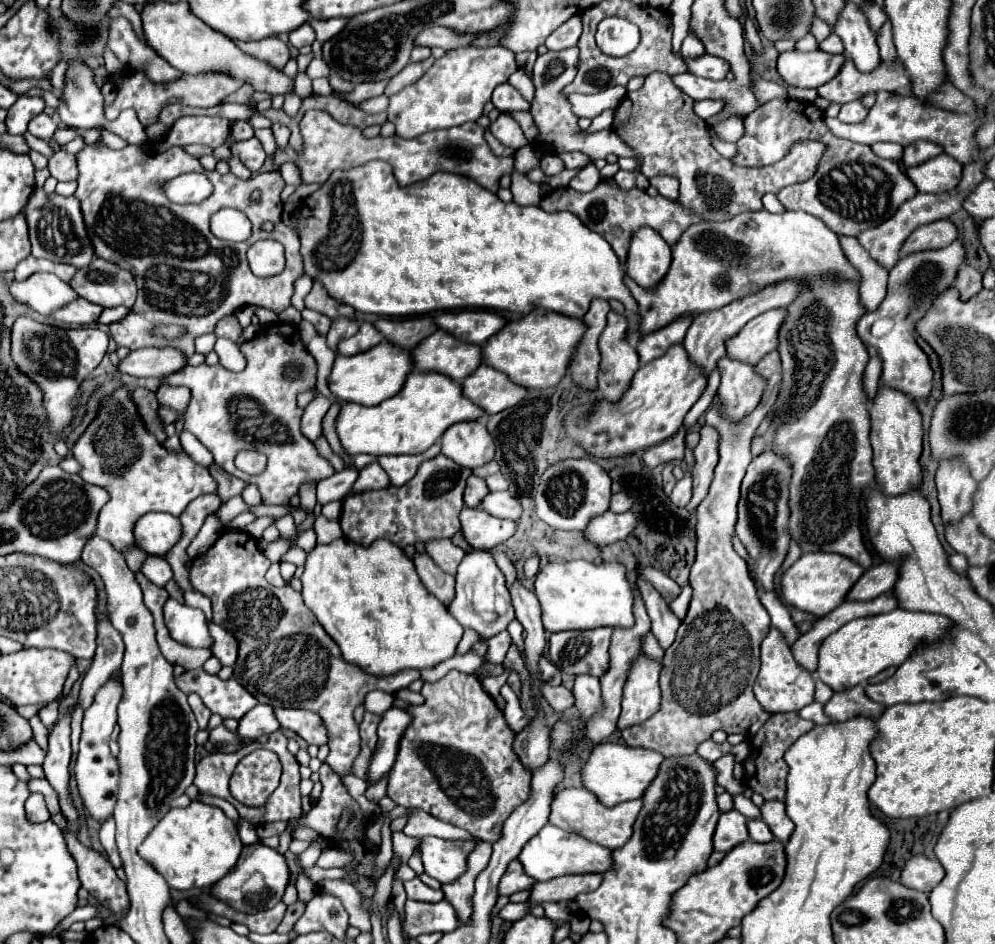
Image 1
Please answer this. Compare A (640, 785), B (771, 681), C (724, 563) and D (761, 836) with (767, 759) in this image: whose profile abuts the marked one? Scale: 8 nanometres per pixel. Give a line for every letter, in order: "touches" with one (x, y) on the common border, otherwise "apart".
A: apart
B: touches (784, 712)
C: touches (760, 727)
D: apart

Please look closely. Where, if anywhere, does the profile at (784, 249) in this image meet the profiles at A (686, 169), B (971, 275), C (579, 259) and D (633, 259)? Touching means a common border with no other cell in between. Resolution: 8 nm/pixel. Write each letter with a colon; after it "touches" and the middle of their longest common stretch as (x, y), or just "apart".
A: touches (733, 216)
B: apart
C: touches (636, 302)
D: touches (659, 280)

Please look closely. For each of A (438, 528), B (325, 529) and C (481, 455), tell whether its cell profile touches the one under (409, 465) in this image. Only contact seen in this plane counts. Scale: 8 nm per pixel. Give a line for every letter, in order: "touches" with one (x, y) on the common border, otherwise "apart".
A: touches (415, 472)
B: apart
C: touches (441, 446)

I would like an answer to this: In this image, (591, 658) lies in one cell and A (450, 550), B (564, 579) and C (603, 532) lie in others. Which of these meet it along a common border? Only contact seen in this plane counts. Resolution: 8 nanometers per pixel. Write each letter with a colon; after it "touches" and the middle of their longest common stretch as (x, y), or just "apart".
A: apart
B: touches (580, 629)
C: apart

